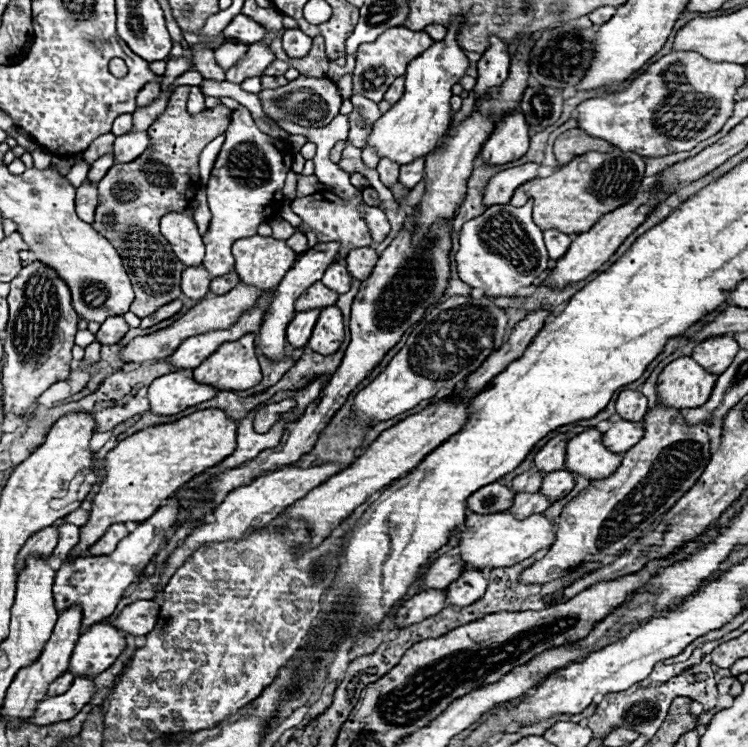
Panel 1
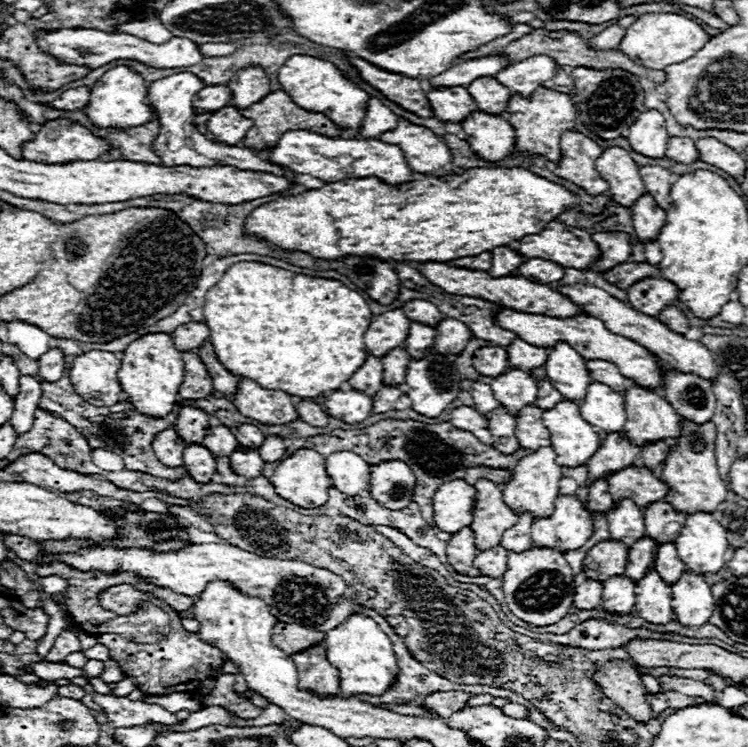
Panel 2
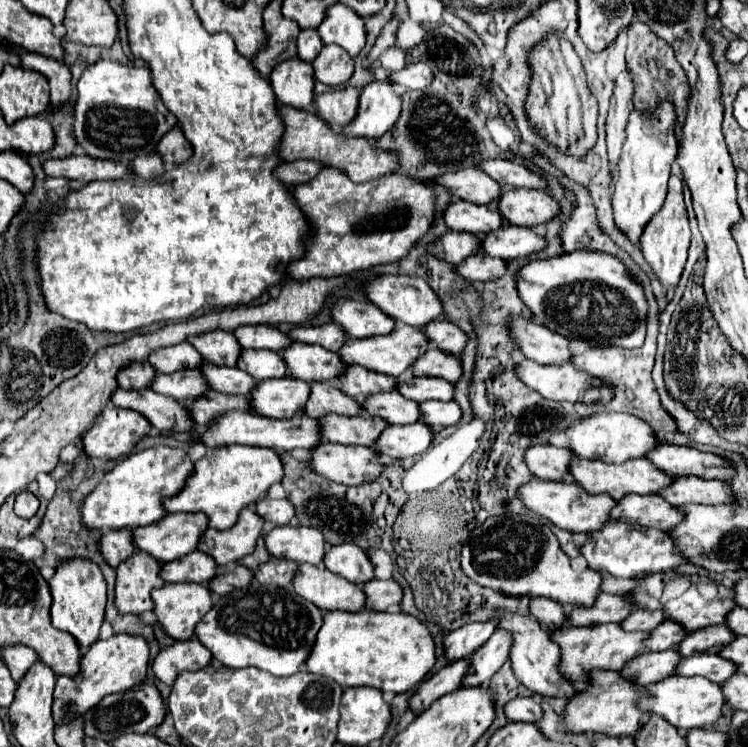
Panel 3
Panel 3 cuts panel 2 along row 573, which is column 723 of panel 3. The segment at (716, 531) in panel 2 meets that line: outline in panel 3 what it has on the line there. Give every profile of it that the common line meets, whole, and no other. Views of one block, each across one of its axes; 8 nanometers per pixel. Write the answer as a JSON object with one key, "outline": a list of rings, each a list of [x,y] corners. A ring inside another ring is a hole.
{"outline":[[[670,676],[658,684],[646,686],[646,696],[638,702],[640,710],[654,712],[666,718],[678,730],[692,730],[692,728],[712,728],[724,716],[724,694],[716,682],[708,678],[684,678],[684,676]]]}

